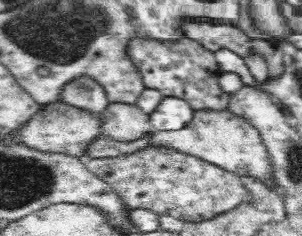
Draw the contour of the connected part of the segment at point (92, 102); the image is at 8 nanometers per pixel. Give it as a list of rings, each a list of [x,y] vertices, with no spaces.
[[[79,78],[68,83],[57,101],[98,114],[110,103],[102,87],[89,78]]]

